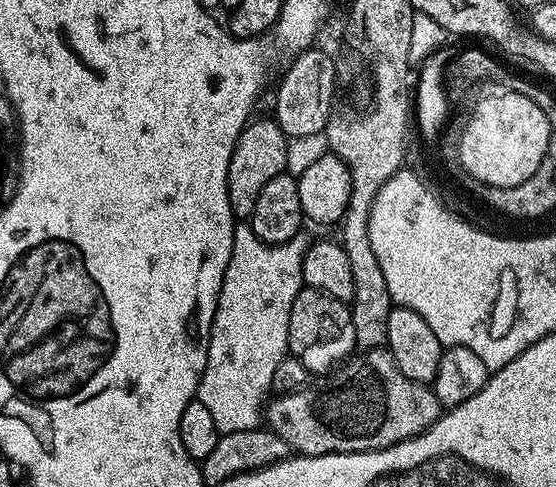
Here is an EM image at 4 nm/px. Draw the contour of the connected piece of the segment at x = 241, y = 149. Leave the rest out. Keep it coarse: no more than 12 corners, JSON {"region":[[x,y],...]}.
{"region":[[274,119],[249,120],[228,168],[233,214],[252,214],[288,166]]}

